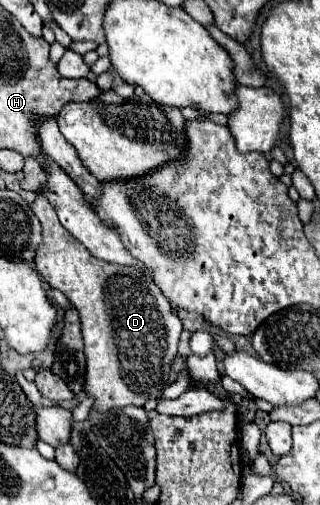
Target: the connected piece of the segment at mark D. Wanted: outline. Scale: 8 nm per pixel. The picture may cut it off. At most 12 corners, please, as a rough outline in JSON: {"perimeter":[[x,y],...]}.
{"perimeter":[[46,197],[36,269],[82,321],[92,409],[170,383],[182,321],[140,269],[100,261]]}

